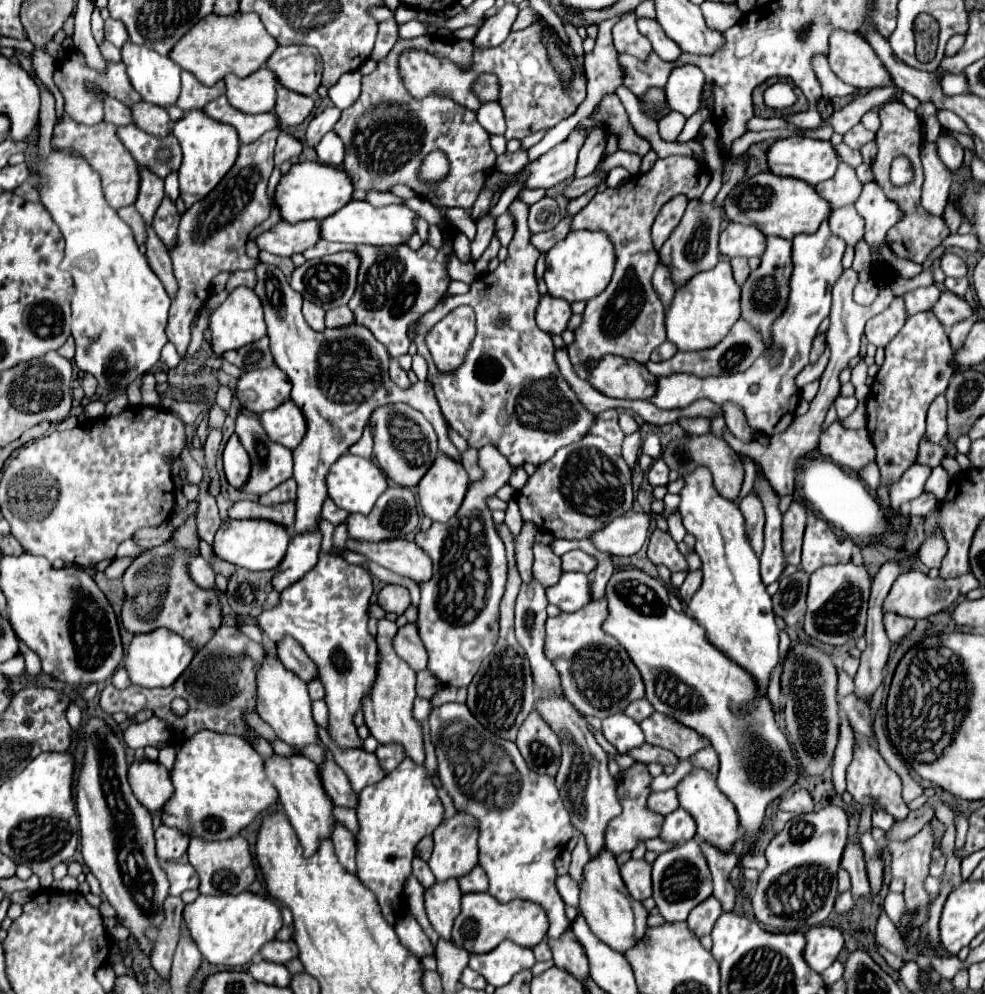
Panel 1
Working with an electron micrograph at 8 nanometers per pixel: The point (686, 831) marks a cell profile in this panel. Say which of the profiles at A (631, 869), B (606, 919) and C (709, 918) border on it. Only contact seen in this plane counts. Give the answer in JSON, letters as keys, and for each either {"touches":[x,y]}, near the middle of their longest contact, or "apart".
{"A":"apart","B":"apart","C":"apart"}

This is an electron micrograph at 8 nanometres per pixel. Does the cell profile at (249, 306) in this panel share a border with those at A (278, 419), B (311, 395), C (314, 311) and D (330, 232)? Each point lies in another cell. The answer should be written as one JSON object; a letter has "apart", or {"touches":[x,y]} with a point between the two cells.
{"A":"apart","B":{"touches":[263,311]},"C":"apart","D":"apart"}

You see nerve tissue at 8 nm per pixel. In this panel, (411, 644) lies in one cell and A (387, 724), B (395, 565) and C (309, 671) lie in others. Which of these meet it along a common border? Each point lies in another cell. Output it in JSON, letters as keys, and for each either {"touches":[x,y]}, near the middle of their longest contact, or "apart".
{"A":{"touches":[399,655]},"B":"apart","C":"apart"}

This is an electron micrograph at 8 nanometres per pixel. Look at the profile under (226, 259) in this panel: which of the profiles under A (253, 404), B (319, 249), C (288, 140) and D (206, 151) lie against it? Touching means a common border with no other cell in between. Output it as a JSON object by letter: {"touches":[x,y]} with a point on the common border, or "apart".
{"A":"apart","B":"apart","C":{"touches":[274,148]},"D":{"touches":[220,180]}}

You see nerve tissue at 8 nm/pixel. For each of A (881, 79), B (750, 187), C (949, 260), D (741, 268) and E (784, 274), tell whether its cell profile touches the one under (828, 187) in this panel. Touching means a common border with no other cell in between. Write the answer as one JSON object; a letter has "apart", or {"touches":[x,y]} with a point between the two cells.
{"A":"apart","B":{"touches":[822,198]},"C":"apart","D":"apart","E":"apart"}

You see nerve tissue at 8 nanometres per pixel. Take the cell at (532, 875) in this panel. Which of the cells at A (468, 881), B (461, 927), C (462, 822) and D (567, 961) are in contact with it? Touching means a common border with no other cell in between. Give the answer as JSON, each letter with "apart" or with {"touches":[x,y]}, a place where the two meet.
{"A":{"touches":[486,875]},"B":{"touches":[525,900]},"C":{"touches":[478,831]},"D":{"touches":[560,934]}}

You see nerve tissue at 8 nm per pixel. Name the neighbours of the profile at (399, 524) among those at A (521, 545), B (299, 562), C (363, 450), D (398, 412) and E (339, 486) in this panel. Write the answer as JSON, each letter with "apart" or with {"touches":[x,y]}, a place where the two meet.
{"A":"apart","B":"apart","C":"apart","D":{"touches":[401,485]},"E":{"touches":[374,503]}}

